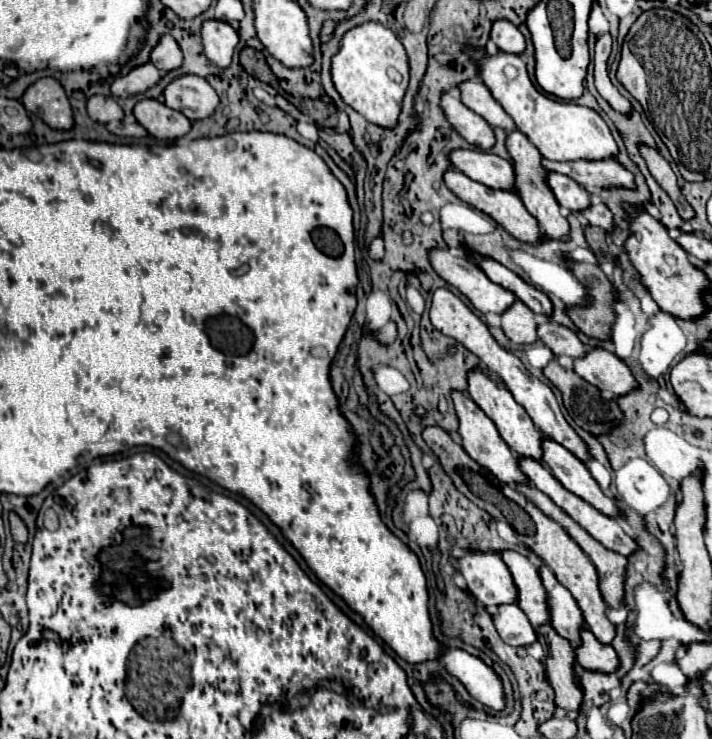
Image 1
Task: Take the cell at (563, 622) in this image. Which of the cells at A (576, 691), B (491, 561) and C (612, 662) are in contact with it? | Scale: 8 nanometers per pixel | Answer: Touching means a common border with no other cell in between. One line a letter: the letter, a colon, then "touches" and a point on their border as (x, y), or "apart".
A: touches (562, 636)
B: apart
C: touches (580, 637)

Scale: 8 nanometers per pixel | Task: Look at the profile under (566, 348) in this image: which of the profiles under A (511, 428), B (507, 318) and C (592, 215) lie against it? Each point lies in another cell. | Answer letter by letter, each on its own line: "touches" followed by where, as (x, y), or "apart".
A: apart
B: touches (537, 332)
C: apart

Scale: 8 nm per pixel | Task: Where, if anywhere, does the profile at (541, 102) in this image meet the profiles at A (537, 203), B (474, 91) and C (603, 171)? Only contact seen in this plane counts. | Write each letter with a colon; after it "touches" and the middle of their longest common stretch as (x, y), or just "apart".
A: touches (531, 142)
B: touches (499, 102)
C: touches (578, 160)

